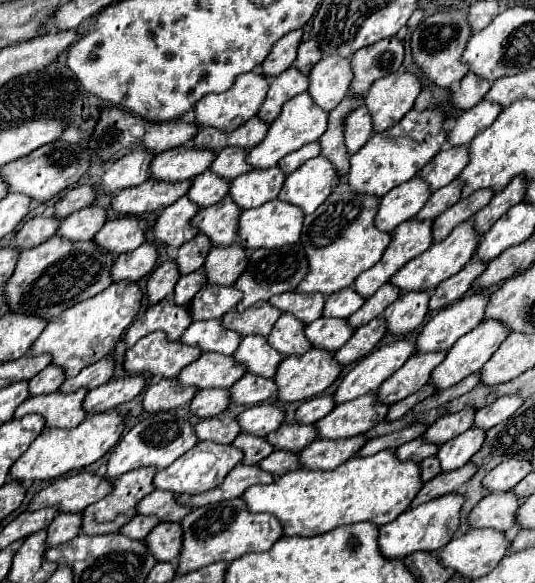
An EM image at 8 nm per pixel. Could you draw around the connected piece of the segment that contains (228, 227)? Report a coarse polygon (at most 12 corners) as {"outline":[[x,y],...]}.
{"outline":[[223,198],[201,208],[191,226],[211,246],[235,242],[239,208]]}

